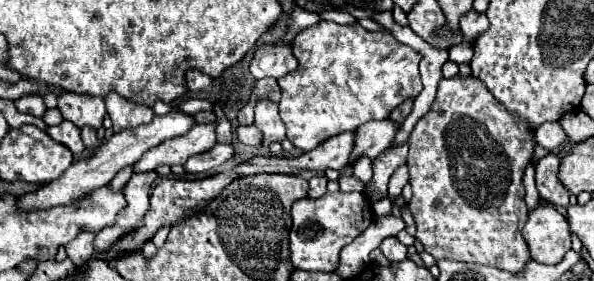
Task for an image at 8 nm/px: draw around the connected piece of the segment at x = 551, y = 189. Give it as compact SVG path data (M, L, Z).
M549 153L547 157L539 159L535 165L535 179L537 179L537 191L539 197L559 205L559 207L567 207L569 205L569 193L561 187L559 179L557 179L557 169L559 169L559 157L555 153Z

